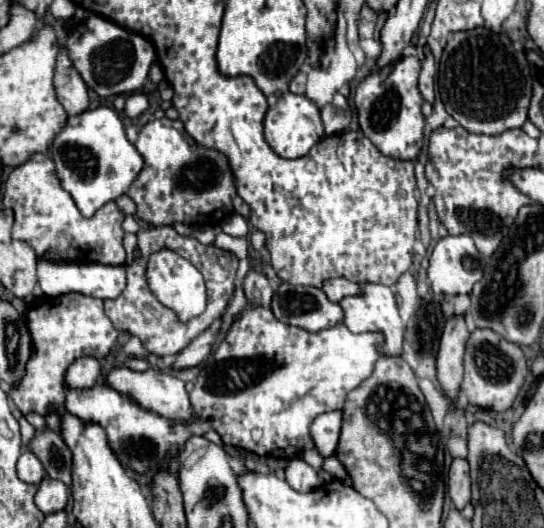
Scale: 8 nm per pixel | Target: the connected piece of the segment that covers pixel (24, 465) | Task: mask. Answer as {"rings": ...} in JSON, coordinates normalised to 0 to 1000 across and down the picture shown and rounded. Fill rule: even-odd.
{"rings":[[[55,852],[40,856],[29,879],[29,890],[33,890],[33,905],[51,917],[74,917],[74,909],[81,905],[81,883],[66,867],[66,860]]]}

